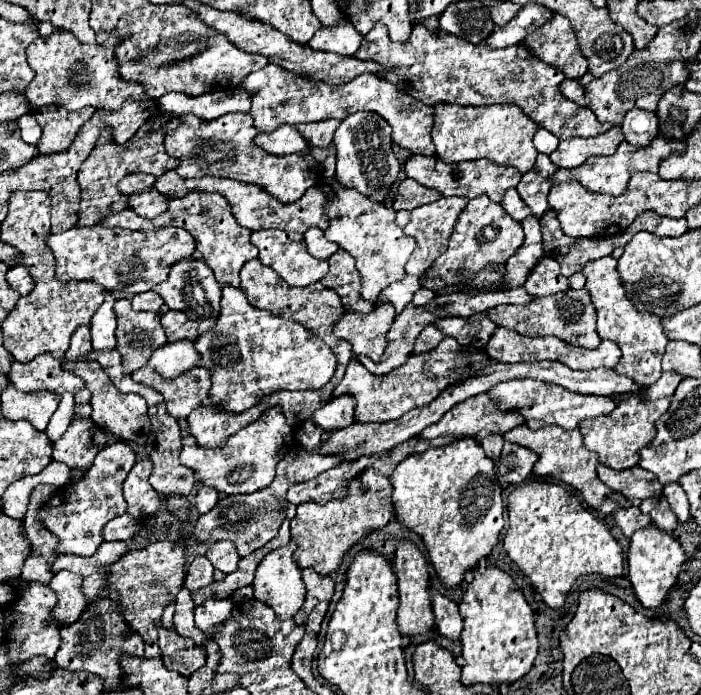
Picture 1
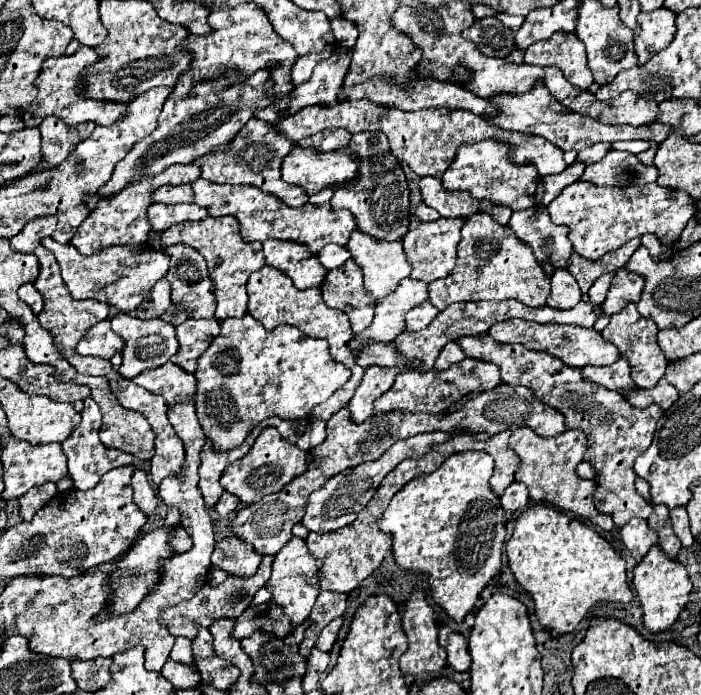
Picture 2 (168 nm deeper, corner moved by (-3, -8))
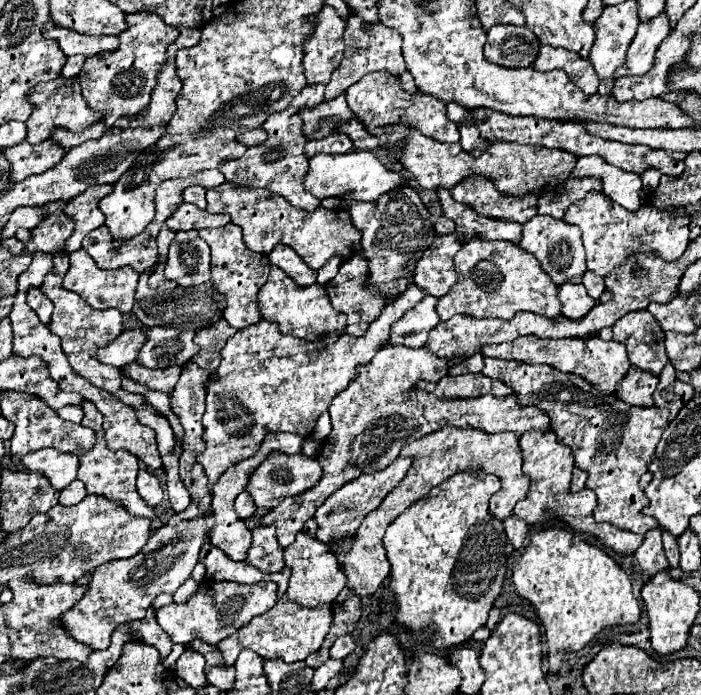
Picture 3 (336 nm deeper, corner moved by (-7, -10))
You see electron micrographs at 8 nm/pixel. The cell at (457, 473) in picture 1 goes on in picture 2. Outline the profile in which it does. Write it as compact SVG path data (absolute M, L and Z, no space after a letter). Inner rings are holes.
M467 450L463 454L451 454L435 472L419 474L403 490L399 490L383 518L379 528L393 536L393 556L401 570L419 570L429 578L433 600L457 622L465 618L487 582L499 572L505 544L505 514L499 506L499 496L491 490L489 478L493 474L493 458L485 452Z

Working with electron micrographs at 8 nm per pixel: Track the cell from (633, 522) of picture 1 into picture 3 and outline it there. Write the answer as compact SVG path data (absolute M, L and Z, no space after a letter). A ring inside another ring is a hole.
M655 528L645 534L643 544L635 552L635 558L649 576L655 576L655 572L661 572L661 570L669 570L663 544L661 544L661 530Z

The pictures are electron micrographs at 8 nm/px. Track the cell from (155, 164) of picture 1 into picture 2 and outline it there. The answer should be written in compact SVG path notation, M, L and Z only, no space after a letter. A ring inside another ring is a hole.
M175 164L175 166L169 166L167 170L163 170L163 174L157 174L157 178L141 178L139 182L125 186L123 190L119 190L119 194L113 194L111 198L99 198L95 210L91 210L91 214L79 226L71 244L81 254L93 254L93 252L99 252L99 250L113 246L113 244L129 244L129 246L145 244L147 234L151 230L147 216L145 216L147 206L151 204L151 200L149 200L151 192L163 184L177 186L177 184L193 182L195 178L199 178L199 174L201 174L201 170L195 164Z

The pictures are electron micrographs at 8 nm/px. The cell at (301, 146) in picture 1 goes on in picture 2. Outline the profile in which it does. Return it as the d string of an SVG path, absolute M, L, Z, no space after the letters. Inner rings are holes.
M293 146L283 160L281 176L289 184L299 184L307 194L315 194L327 184L345 184L357 176L359 162L345 150L319 152L303 146Z

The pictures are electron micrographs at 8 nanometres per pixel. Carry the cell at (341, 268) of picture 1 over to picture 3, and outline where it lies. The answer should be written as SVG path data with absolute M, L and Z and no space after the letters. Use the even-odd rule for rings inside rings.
M353 256L341 264L339 274L325 286L333 308L347 316L347 334L351 336L363 336L369 324L377 320L379 312L383 310L383 298L377 294L375 288L365 288L363 286L365 280L367 280L367 260L363 260L363 256Z

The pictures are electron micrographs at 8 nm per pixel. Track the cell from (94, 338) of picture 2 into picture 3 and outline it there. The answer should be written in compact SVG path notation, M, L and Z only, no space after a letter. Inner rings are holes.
M135 328L135 330L127 330L127 332L121 332L117 340L113 340L111 344L107 344L105 348L99 348L97 354L99 354L99 360L103 364L109 364L109 366L125 366L129 362L133 362L139 354L139 350L143 348L147 340L147 334L145 330L141 328Z

